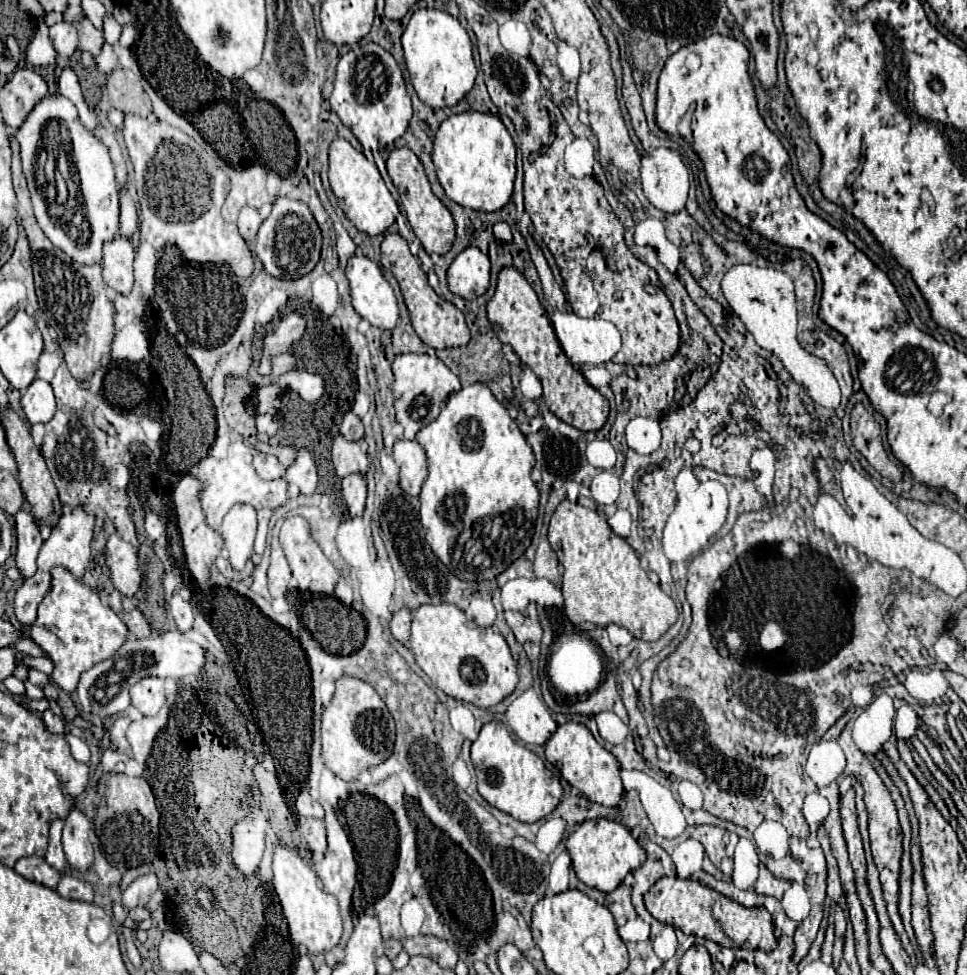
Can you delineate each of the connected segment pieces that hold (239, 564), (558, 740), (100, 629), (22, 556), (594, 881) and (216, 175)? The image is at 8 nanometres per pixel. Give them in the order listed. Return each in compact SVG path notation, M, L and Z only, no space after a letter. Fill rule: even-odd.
M235 504L221 524L225 540L225 554L235 570L243 570L253 554L253 540L257 532L257 510L247 504Z
M567 722L567 724L559 726L557 732L545 744L545 758L547 758L547 762L557 764L561 776L573 788L577 788L587 800L597 802L607 808L619 806L621 796L625 792L623 784L621 784L621 776L619 776L621 766L611 752L607 752L603 746L597 744L593 734L583 724Z
M61 566L51 568L51 590L39 604L37 620L29 630L29 638L53 662L55 668L51 678L63 692L71 694L77 688L81 674L91 666L111 658L127 640L127 636L129 632L125 622L101 602L99 594L91 586L77 580Z
M17 512L15 516L15 530L17 530L17 554L15 554L15 566L21 572L21 580L31 578L37 570L37 552L43 544L39 530L33 526L31 516L25 512Z
M605 818L585 820L567 838L565 846L571 856L577 878L583 884L587 884L599 892L605 892L605 894L613 892L629 872L637 870L645 862L645 850L637 844L637 840L631 836L631 832L625 826L605 820Z
M142 79L141 84L152 102L152 110L156 118L149 120L149 118L139 118L135 114L127 114L123 122L123 138L125 138L125 146L133 162L133 168L135 168L135 186L137 186L139 206L141 206L141 234L139 234L141 242L149 242L157 250L163 250L165 246L173 244L191 262L229 264L237 278L243 278L243 280L249 278L253 274L253 256L251 256L249 246L241 238L237 226L231 222L237 222L239 210L243 206L259 208L263 202L267 202L269 198L267 170L261 168L261 164L249 164L249 166L239 166L239 168L227 164L207 140L199 136L197 128L184 115L175 112L146 79Z

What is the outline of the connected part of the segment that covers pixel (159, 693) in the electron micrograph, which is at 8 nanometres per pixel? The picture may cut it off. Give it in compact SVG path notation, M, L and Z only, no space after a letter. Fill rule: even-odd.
M143 678L131 688L133 706L145 716L157 716L165 706L165 690L161 678Z

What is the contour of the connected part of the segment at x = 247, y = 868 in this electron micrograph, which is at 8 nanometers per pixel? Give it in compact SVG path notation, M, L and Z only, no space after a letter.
M251 808L251 814L233 828L233 862L245 876L253 874L261 862L265 848L267 820L259 808Z

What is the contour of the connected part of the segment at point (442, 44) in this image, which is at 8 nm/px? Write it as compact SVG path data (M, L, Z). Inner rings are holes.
M423 8L413 12L403 36L403 52L405 52L405 66L411 76L411 84L421 98L431 108L451 108L455 106L465 94L473 88L477 68L473 62L473 46L459 24L457 18L435 10Z

